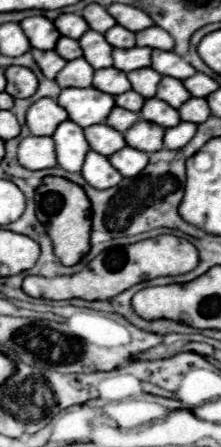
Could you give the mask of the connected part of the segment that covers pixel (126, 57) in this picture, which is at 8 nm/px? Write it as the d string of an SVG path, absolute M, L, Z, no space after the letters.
M132 47L132 49L114 49L114 67L128 73L134 69L150 67L150 47Z

